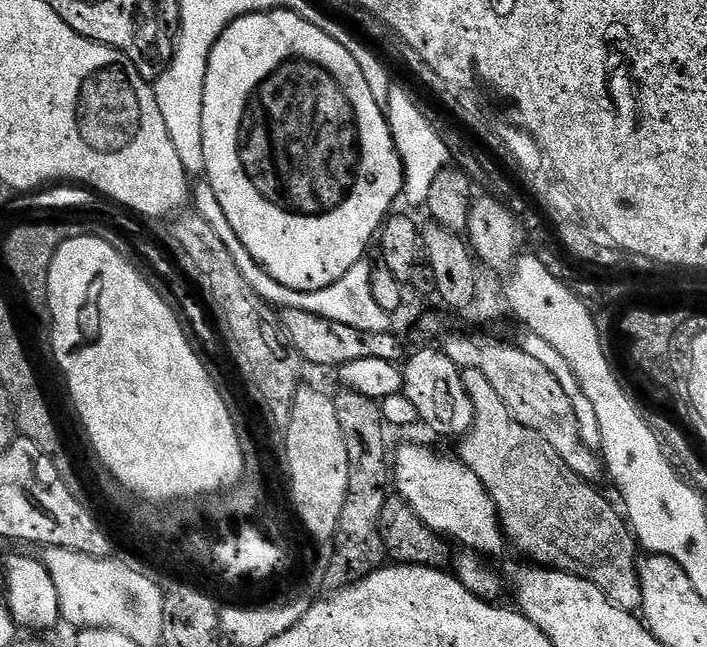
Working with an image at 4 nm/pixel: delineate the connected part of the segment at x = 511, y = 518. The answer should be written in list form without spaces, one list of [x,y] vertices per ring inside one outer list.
[[[466,368],[462,375],[476,418],[459,441],[458,459],[471,472],[478,474],[482,486],[486,486],[511,547],[513,544],[524,555],[521,557],[537,566],[569,572],[572,576],[594,582],[594,586],[598,586],[598,590],[607,594],[619,608],[635,613],[642,602],[638,555],[636,556],[638,541],[630,531],[625,517],[618,508],[616,513],[615,506],[596,489],[599,487],[595,483],[578,478],[578,474],[574,474],[574,470],[570,470],[570,466],[558,458],[558,450],[554,450],[546,438],[522,426],[512,417],[502,398],[498,398],[498,390],[490,386],[482,370]]]

